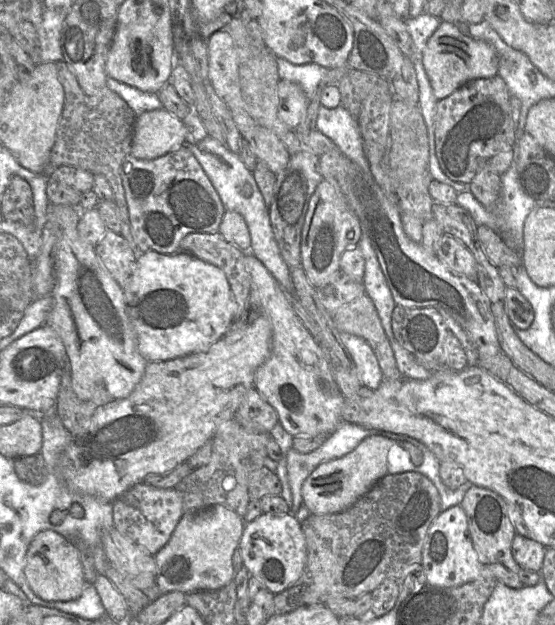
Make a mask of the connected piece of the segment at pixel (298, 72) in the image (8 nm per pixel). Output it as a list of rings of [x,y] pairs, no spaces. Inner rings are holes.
[[[276,57],[276,62],[281,80],[300,85],[308,99],[320,95],[321,83],[326,76],[327,68],[315,63],[295,65],[280,57]]]

